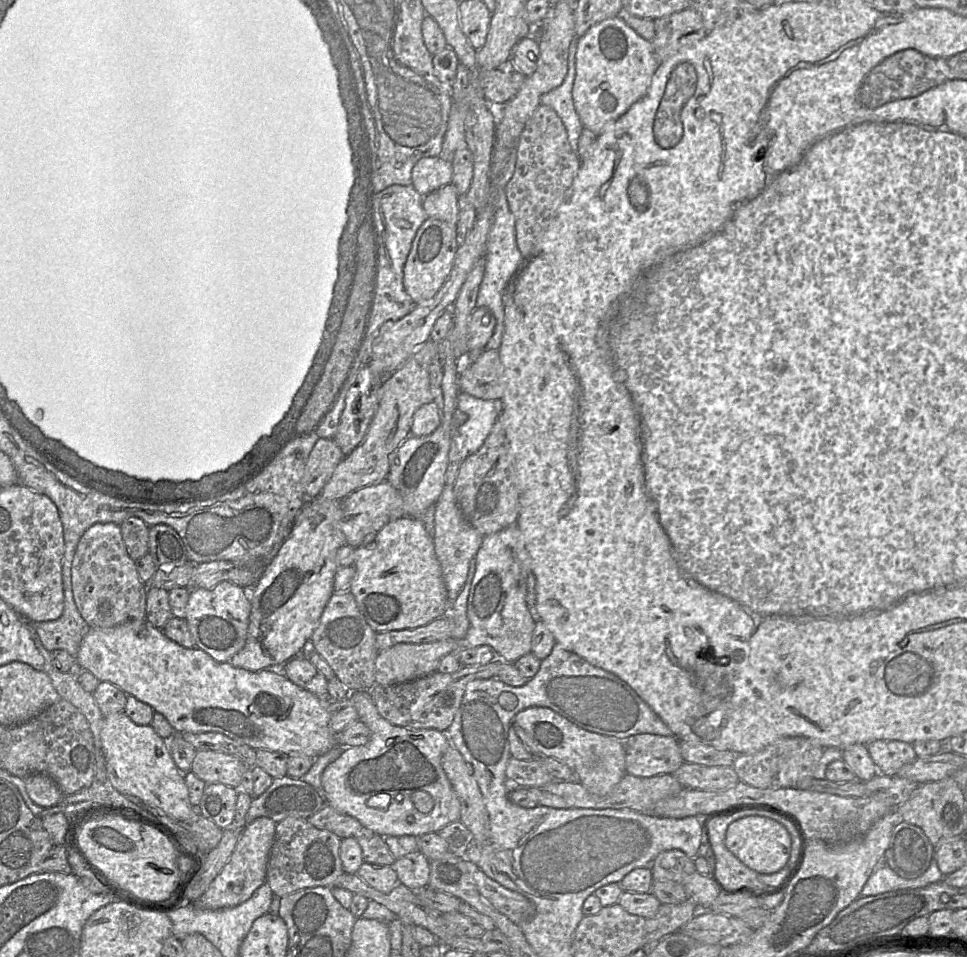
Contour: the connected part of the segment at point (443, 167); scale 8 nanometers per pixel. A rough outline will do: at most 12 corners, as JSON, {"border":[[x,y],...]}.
{"border":[[421,158],[412,169],[423,196],[450,184],[452,163]]}

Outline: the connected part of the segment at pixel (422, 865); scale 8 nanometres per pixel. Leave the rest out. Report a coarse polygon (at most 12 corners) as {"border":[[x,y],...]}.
{"border":[[419,851],[395,860],[399,883],[428,886],[430,861]]}

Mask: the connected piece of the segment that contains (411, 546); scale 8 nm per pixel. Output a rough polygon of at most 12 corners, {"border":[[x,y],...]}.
{"border":[[422,519],[355,548],[349,591],[376,633],[416,628],[450,601]]}

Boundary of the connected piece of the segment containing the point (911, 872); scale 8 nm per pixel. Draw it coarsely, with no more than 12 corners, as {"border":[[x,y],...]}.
{"border":[[898,819],[883,862],[915,879],[934,846],[923,830]]}

